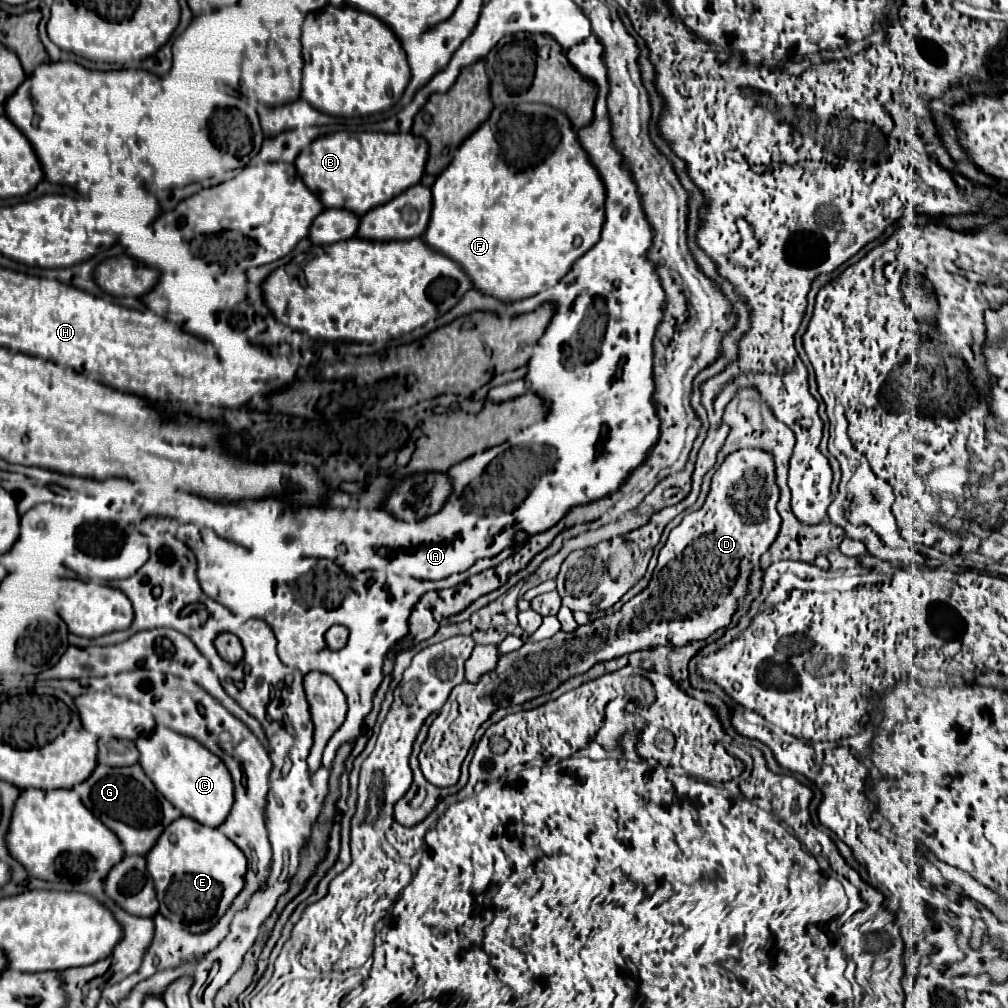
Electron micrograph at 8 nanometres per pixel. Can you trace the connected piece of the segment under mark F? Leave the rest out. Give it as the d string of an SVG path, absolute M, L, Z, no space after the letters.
M521 103L521 105L497 105L489 119L475 131L469 135L469 139L465 139L453 157L453 163L449 163L449 167L437 177L435 185L433 185L433 211L431 211L431 221L429 227L423 235L423 239L437 251L449 255L451 259L455 259L463 269L467 269L471 281L475 287L479 287L481 291L487 291L487 295L495 295L497 299L503 301L515 301L515 299L525 299L531 295L537 295L543 289L549 289L553 285L557 285L567 271L571 269L571 265L583 257L597 241L601 235L601 227L605 223L605 185L603 179L599 175L599 171L591 165L587 151L581 147L579 137L569 121L569 117L545 103Z

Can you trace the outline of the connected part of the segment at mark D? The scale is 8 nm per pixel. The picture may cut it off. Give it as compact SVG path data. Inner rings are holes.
M743 449L731 453L717 469L705 505L695 513L687 514L683 523L670 532L660 550L653 579L643 593L625 603L619 613L609 613L589 625L581 625L575 633L559 631L537 643L525 641L521 649L501 655L499 667L483 675L475 687L471 687L471 683L455 687L449 695L447 707L433 721L419 755L425 779L435 787L455 785L459 781L461 763L473 745L475 731L495 709L519 705L527 699L539 697L541 693L549 693L559 687L561 681L587 671L599 661L615 659L659 643L681 647L695 639L707 639L719 627L727 627L739 597L745 595L751 569L759 565L759 557L779 533L781 519L775 509L779 489L773 473L773 459L765 451ZM745 503L749 503L749 521ZM451 703L457 703L459 713L443 733L441 745L435 751L429 751L433 735L449 715Z

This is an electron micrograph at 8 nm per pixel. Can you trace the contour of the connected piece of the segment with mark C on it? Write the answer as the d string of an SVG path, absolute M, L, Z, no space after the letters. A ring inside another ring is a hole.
M155 727L151 735L143 735L143 739L135 741L135 745L141 753L139 763L155 787L159 787L159 791L179 811L183 811L185 817L191 817L209 827L219 827L219 823L225 821L233 805L233 779L225 763L215 753L205 749L199 741L167 727Z

